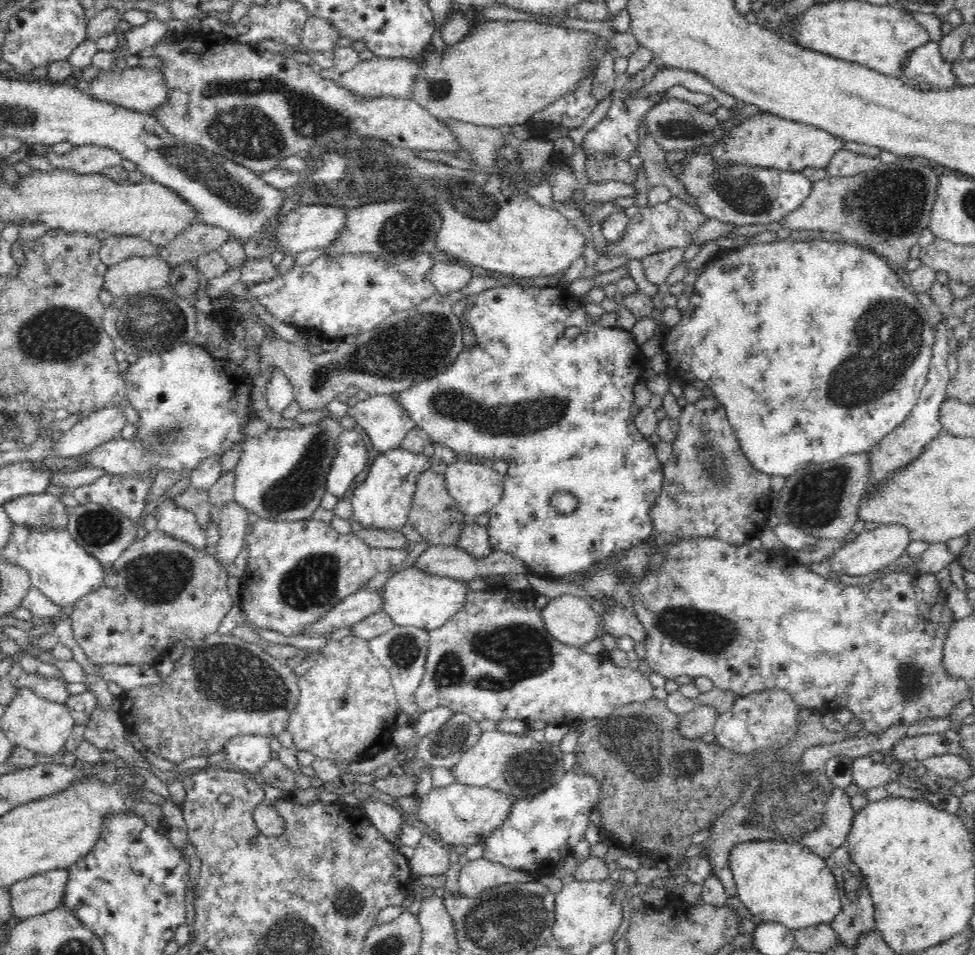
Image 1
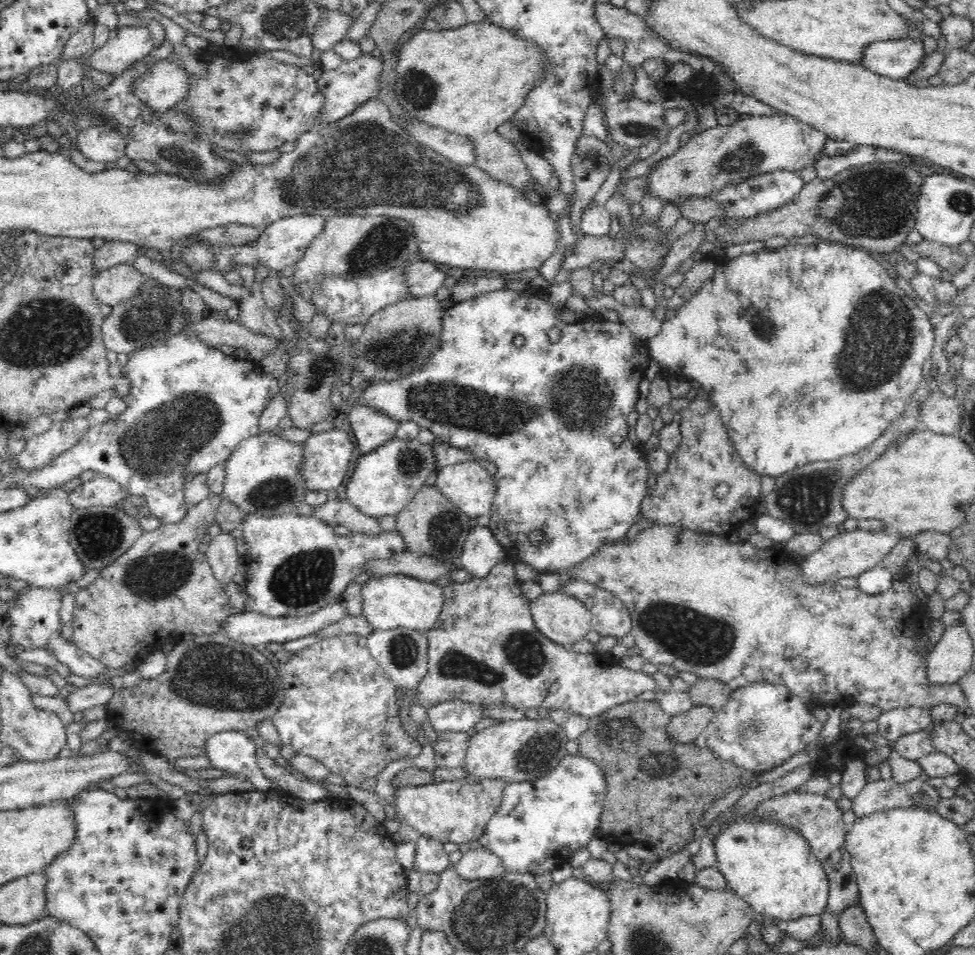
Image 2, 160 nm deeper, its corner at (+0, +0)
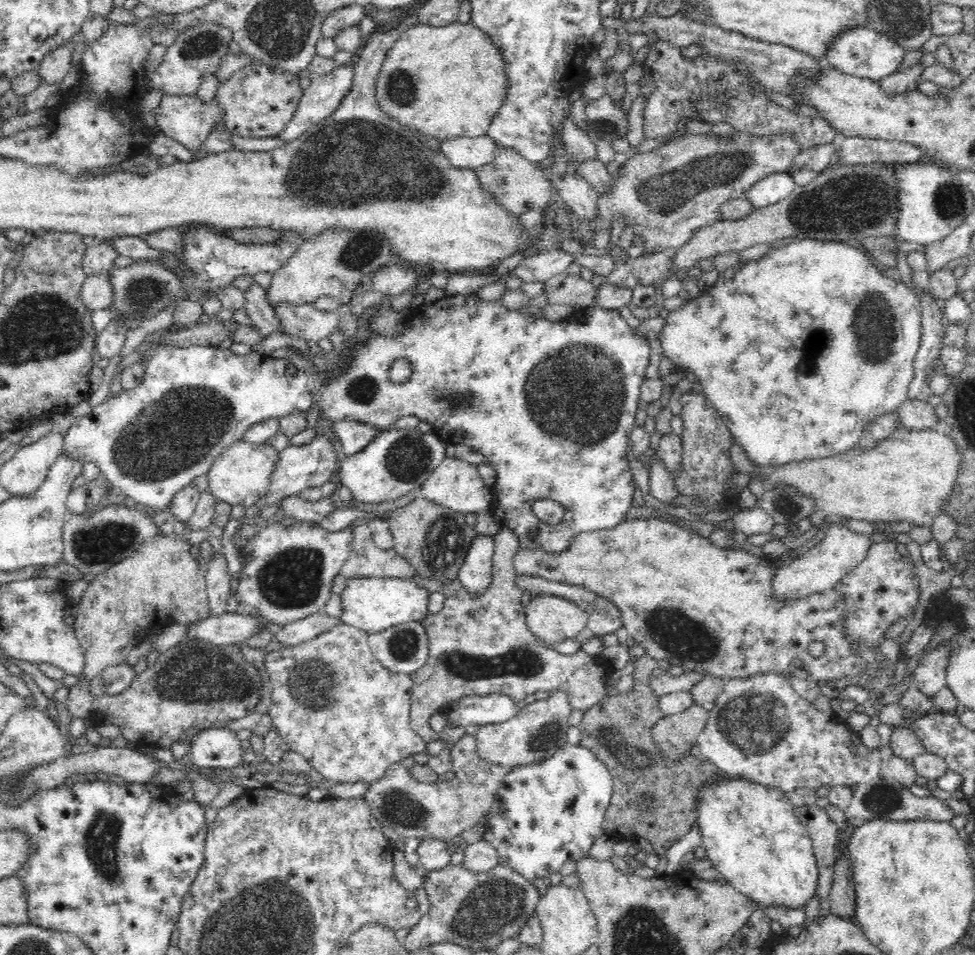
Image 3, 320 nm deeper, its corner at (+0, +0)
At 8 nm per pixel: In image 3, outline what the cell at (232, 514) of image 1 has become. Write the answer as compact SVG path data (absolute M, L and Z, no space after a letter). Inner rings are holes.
M223 552L209 556L208 570L205 574L209 600L213 615L226 614L227 603L231 597L230 582L232 576L228 572L228 560Z

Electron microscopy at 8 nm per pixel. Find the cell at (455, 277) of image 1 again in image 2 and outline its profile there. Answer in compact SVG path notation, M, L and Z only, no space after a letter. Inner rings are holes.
M414 259L405 264L404 271L410 283L410 291L415 297L435 295L452 276L449 272L440 270L434 261Z

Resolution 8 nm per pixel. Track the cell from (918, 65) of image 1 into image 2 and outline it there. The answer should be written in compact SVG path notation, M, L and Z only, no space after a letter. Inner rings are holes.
M907 37L870 44L864 52L862 66L884 77L908 79L922 67L924 58L926 48L922 38Z

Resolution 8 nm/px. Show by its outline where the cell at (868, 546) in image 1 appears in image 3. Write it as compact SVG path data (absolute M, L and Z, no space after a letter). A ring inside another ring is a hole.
M833 520L822 541L812 550L804 552L798 559L784 565L777 570L775 577L775 594L778 599L797 599L798 597L810 596L824 590L835 588L838 582L857 570L869 558L870 550L875 543L868 535L854 532L847 527L842 527L839 522Z

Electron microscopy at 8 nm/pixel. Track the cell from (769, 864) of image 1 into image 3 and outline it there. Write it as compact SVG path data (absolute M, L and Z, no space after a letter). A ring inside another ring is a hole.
M731 777L726 782L714 782L712 786L700 790L698 812L696 824L703 831L701 846L705 849L706 858L712 861L725 880L738 892L751 898L756 905L800 910L817 896L820 870L813 853L814 843L798 820L797 809L786 793L760 783Z

